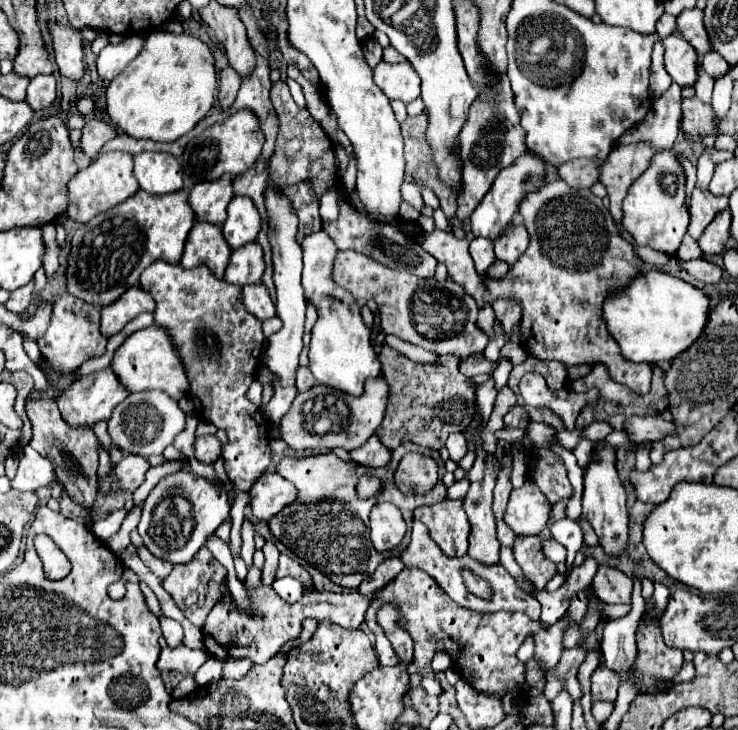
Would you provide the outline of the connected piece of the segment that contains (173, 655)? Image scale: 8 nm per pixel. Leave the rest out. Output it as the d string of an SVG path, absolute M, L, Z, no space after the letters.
M177 646L173 648L163 648L157 660L157 668L163 670L171 670L171 672L181 672L181 674L195 674L201 664L205 664L209 660L209 654L205 654L205 648L201 650L191 650L187 646Z

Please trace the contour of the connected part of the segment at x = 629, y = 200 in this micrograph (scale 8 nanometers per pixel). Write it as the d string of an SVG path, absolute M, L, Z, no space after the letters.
M663 150L653 156L651 166L631 184L623 200L623 212L623 226L637 244L651 246L665 254L677 252L689 226L689 212L685 206L685 172L675 150Z

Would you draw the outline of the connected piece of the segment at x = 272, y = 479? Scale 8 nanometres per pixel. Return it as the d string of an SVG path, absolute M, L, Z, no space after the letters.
M265 472L253 484L249 494L249 506L255 518L269 520L273 518L283 506L291 504L297 498L297 490L291 482L281 478L277 472Z

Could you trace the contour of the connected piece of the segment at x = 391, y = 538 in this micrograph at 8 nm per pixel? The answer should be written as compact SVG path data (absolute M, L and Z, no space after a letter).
M391 502L375 504L371 510L371 541L377 552L397 548L405 536L405 522L401 512Z

